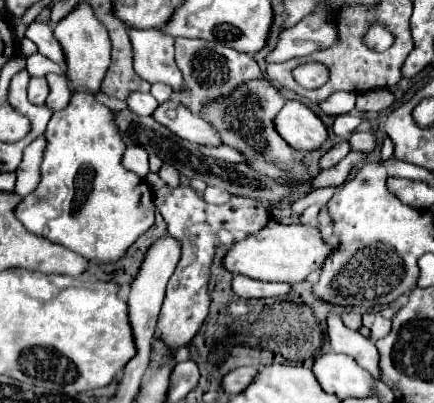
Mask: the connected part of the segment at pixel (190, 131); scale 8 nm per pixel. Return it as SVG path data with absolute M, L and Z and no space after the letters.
M169 99L165 103L159 103L159 107L153 113L153 119L157 123L165 125L175 135L179 135L181 139L193 141L197 145L221 145L213 127L207 121L203 121L199 115L193 115L177 99Z

